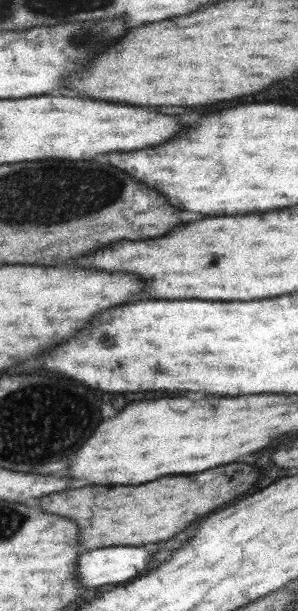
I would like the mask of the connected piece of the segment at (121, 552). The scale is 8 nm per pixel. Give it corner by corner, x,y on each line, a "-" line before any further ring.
108,547
94,549
80,557
80,585
102,587
118,585
138,577
150,563
152,551
146,547

